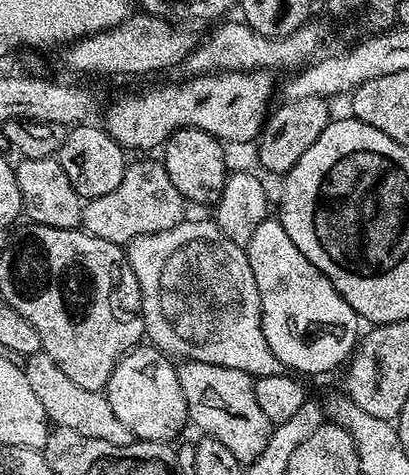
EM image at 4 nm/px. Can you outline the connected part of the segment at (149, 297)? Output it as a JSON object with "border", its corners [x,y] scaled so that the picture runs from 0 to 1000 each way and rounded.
{"border":[[[455,461],[435,478],[416,478],[416,486],[330,499],[308,518],[308,547],[328,571],[328,587],[337,587],[359,716],[394,743],[455,760],[572,773],[601,781],[619,798],[687,785],[685,760],[660,739],[660,722],[650,722],[641,697],[631,596],[621,596],[599,518],[553,503],[526,463]]]}

